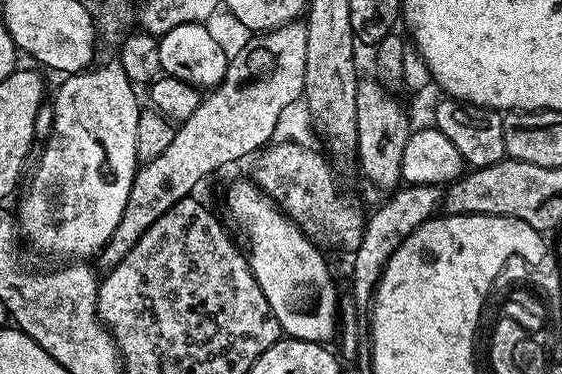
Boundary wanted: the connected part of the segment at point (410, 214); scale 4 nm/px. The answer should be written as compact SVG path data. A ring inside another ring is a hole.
M411 184L391 191L390 196L374 213L372 211L366 219L366 229L360 248L352 254L354 269L350 272L350 280L354 283L352 299L359 313L366 314L374 298L374 291L382 277L384 266L388 258L396 252L399 246L426 220L431 219L439 211L442 202L443 189L432 184Z

